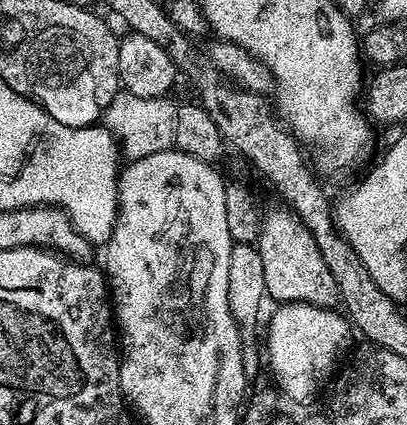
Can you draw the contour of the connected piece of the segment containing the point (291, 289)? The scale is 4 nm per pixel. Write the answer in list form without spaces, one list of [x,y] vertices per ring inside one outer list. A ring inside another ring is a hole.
[[[282,209],[283,211],[271,211],[262,216],[259,225],[259,238],[257,246],[261,255],[261,266],[265,268],[265,289],[268,296],[279,303],[312,303],[318,307],[334,308],[340,302],[337,281],[333,273],[325,265],[325,257],[321,257],[321,251],[317,249],[317,243],[305,229],[305,225],[295,216],[294,211]]]

